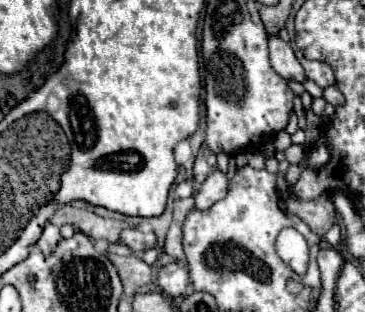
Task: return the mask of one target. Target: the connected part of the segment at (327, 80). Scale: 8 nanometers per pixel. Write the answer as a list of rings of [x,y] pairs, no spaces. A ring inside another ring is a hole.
[[[292,44],[292,48],[294,48],[294,54],[296,54],[296,58],[300,60],[300,64],[304,66],[306,76],[308,76],[310,80],[314,80],[320,88],[328,88],[328,86],[336,84],[334,72],[332,72],[332,68],[330,68],[326,62],[312,62],[312,60],[306,60],[304,54],[302,54],[302,50],[300,50],[296,44]]]

